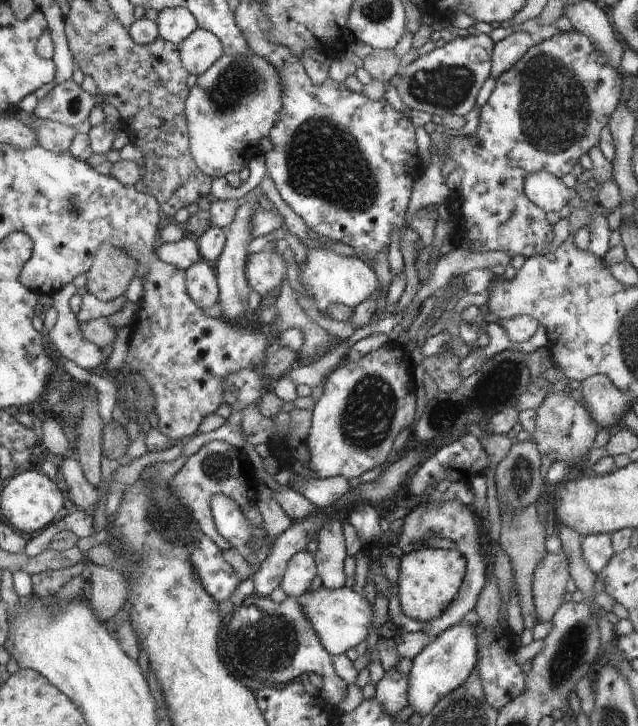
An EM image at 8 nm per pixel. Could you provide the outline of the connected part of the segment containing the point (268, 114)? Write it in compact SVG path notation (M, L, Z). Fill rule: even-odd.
M223 54L204 74L201 74L185 102L191 155L204 174L224 177L248 167L252 158L261 154L259 140L269 136L270 129L282 110L282 87L276 69L264 58L251 54L231 57Z

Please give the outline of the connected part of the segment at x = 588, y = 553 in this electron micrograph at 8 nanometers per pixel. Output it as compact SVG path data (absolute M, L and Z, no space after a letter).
M598 533L581 537L581 553L587 567L595 575L598 574L614 556L612 534Z

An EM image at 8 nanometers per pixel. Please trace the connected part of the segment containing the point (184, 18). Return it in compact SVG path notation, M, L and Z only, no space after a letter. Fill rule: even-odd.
M166 7L158 11L155 23L159 36L177 45L199 28L195 16L182 7Z

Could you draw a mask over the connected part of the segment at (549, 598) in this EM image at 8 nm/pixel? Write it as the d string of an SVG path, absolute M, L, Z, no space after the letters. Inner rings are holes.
M548 553L534 569L533 601L540 623L550 622L563 603L566 582L570 578L565 553Z

